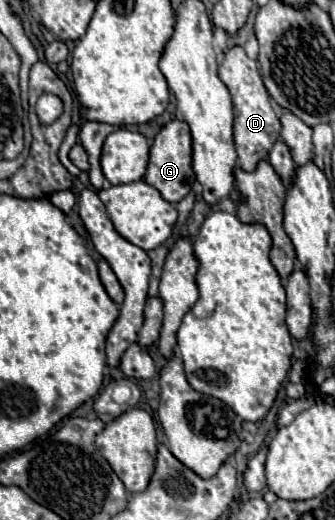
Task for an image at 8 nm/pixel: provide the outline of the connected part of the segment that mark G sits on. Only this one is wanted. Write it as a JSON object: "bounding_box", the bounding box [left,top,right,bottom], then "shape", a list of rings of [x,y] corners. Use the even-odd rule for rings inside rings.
{"bounding_box":[145,121,195,203],"shape":[[[171,121],[167,123],[151,145],[151,157],[145,173],[145,181],[155,187],[169,203],[181,201],[195,183],[195,173],[191,169],[191,133],[187,123]]]}

